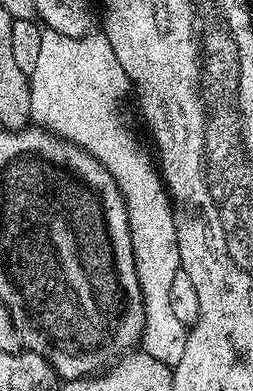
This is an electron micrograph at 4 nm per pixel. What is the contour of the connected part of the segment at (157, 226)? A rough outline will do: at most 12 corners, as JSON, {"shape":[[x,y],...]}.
{"shape":[[43,30],[30,117],[112,173],[126,203],[145,355],[172,369],[182,262],[155,164],[118,116],[105,34]]}

